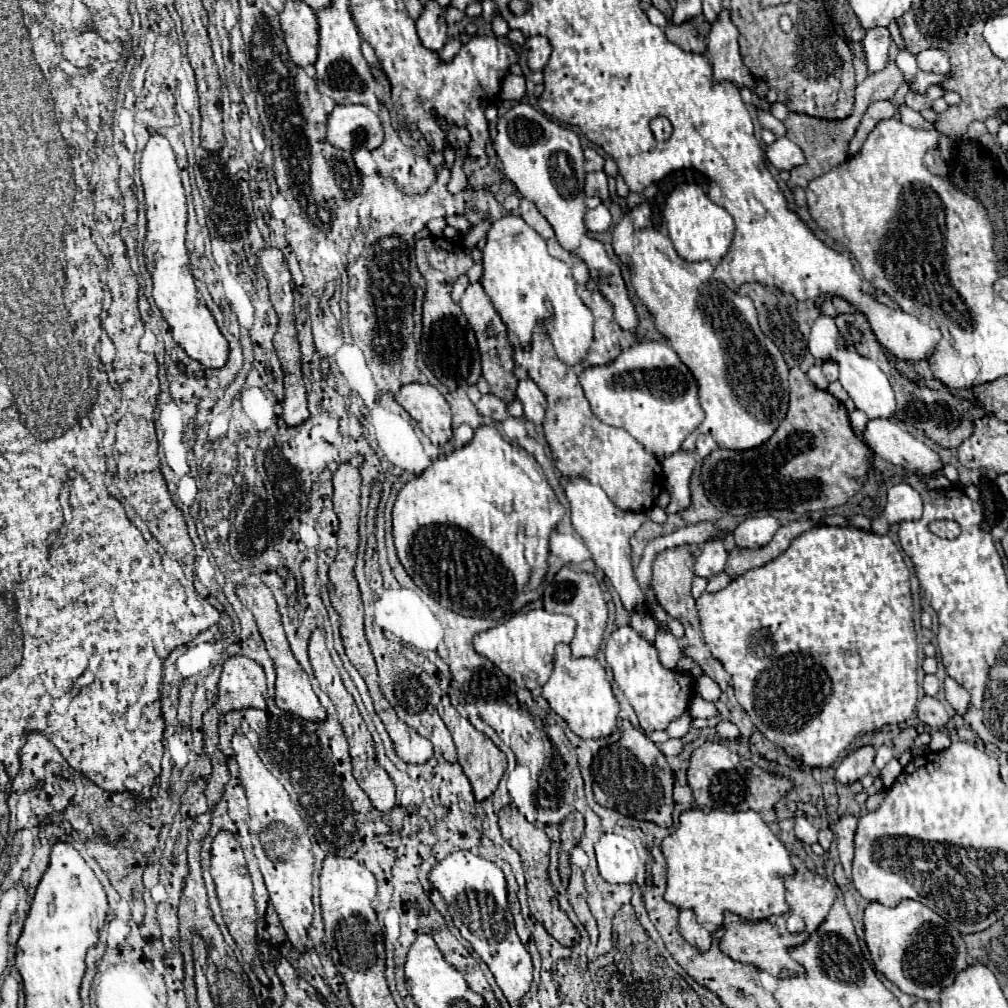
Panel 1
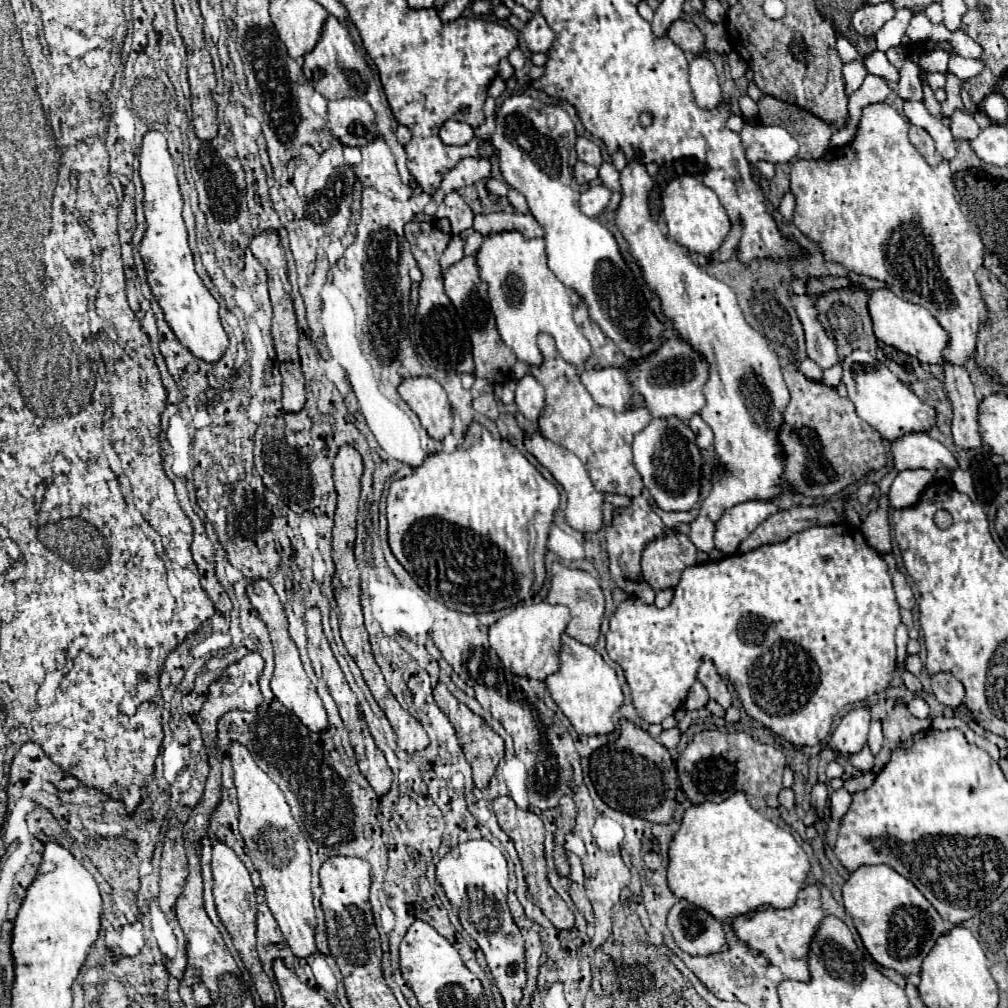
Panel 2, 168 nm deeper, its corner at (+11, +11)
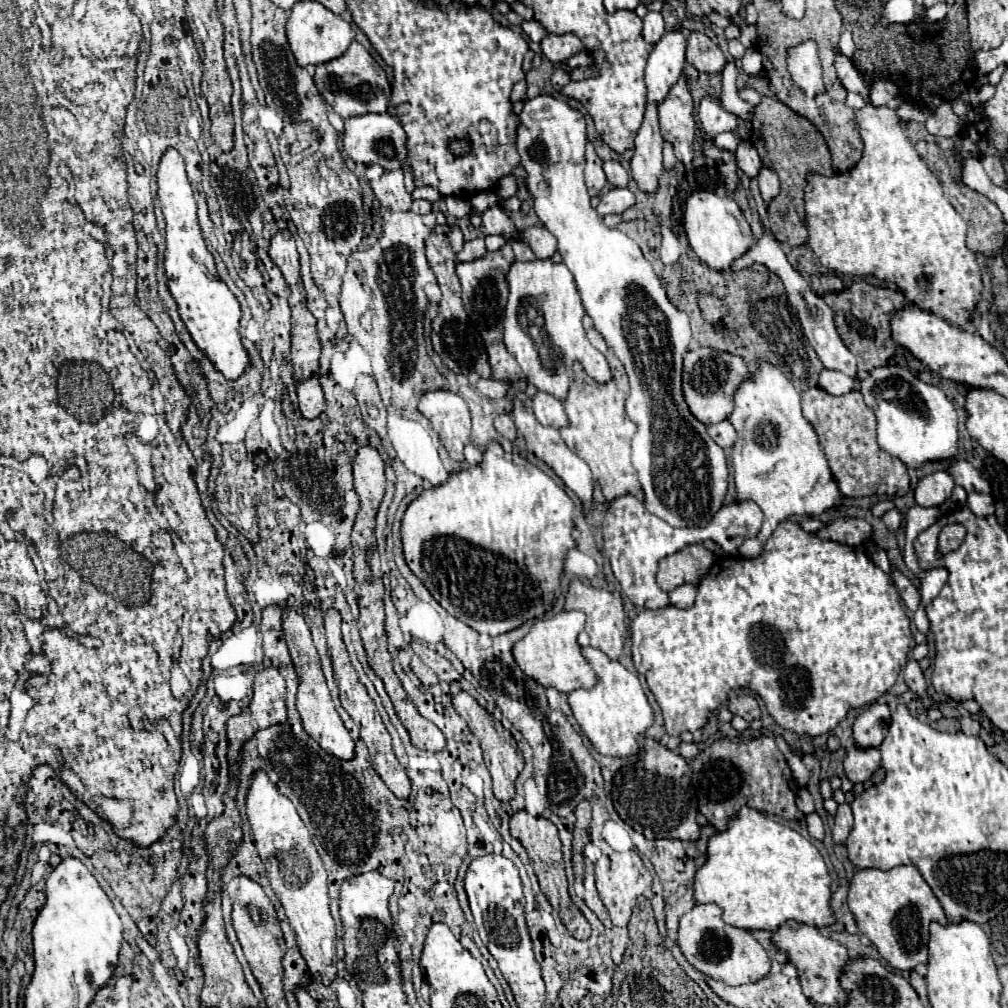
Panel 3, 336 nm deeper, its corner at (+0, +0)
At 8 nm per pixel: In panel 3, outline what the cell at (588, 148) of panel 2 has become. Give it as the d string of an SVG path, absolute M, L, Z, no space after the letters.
M606 161L606 163L604 163L604 173L606 173L608 181L610 181L614 187L626 187L628 181L630 181L630 175L628 175L628 171L622 167L620 161Z

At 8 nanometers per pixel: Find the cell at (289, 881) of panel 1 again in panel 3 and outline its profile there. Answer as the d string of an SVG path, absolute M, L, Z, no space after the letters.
M258 771L252 779L252 787L246 797L246 815L260 859L266 865L270 885L296 933L300 953L306 959L310 973L320 983L330 985L336 979L336 927L330 915L326 869L312 845L310 833L298 817L292 801L278 793L264 771Z

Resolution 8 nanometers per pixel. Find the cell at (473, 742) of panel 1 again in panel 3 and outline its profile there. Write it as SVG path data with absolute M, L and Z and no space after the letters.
M460 691L458 695L454 695L452 703L454 703L458 715L468 723L468 727L472 729L472 733L478 737L478 741L482 745L484 761L486 761L486 767L488 767L488 771L492 775L492 781L494 781L494 795L496 795L496 799L510 801L516 795L514 781L520 775L520 771L524 769L524 757L522 757L522 751L518 751L518 745L516 745L514 737L482 705L478 705L478 701L472 695L468 695L466 691Z

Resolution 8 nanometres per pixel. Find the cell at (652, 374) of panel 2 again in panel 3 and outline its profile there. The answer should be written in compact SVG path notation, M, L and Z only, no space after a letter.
M698 347L686 353L684 357L684 375L682 375L682 387L684 387L684 397L686 403L700 419L704 425L720 423L724 421L732 409L734 409L734 393L738 387L752 377L746 361L738 355L726 353L726 351L716 351L710 347Z

